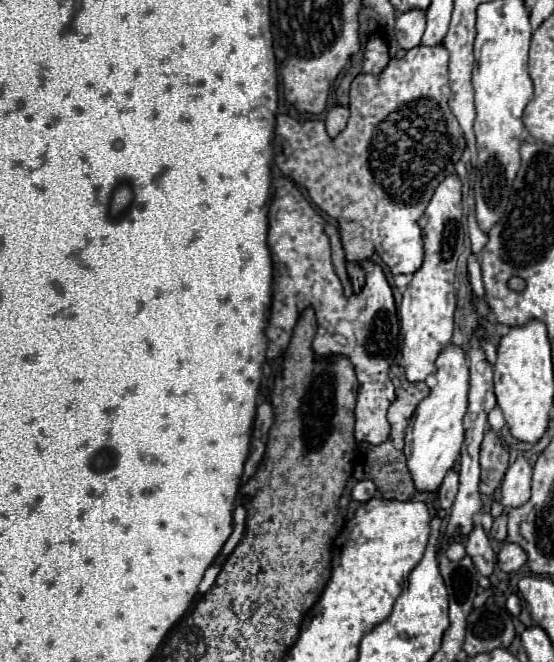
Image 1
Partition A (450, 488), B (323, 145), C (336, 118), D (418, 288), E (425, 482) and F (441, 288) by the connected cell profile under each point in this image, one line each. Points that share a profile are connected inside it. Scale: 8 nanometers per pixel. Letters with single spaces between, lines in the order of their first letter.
A
B
C
D F
E

